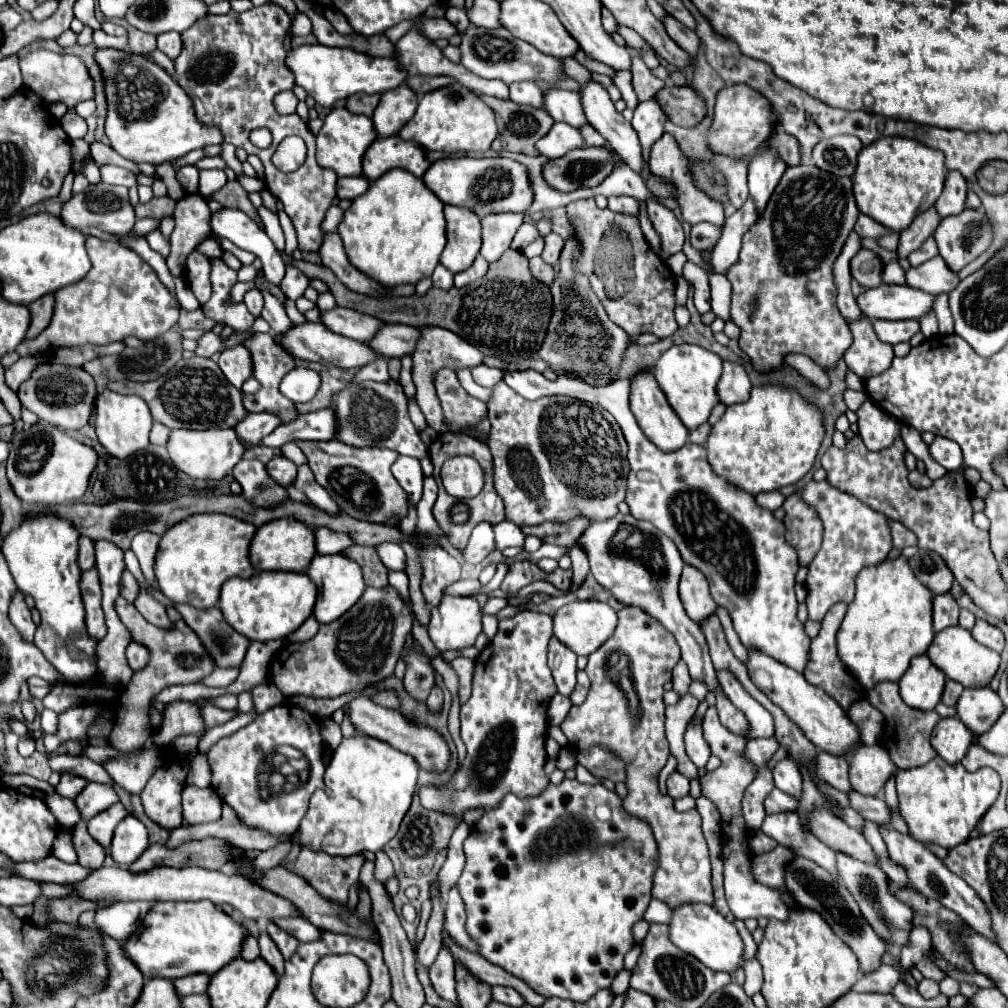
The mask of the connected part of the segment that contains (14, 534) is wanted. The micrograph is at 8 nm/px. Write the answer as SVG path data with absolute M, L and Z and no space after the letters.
M29 508L23 512L21 526L5 536L1 548L17 588L23 594L33 596L35 608L41 614L35 646L65 676L69 684L97 680L97 642L85 636L85 608L81 608L81 590L77 588L77 580L81 578L81 570L77 568L77 540L79 532L71 520Z

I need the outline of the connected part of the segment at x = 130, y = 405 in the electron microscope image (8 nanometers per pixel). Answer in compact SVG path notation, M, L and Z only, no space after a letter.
M105 390L103 394L97 396L95 404L95 432L99 442L105 446L105 450L111 456L117 458L127 458L129 454L145 448L149 444L149 432L151 432L151 412L139 396L123 396L111 390Z

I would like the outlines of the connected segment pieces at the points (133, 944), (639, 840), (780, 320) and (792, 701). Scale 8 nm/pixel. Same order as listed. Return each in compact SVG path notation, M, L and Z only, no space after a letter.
M209 900L159 902L141 922L141 928L127 940L125 950L145 978L173 980L195 972L215 974L233 958L241 956L243 940L243 926Z
M563 780L557 786L549 786L541 796L533 800L521 800L517 796L505 796L499 808L489 810L483 818L473 826L471 834L465 840L465 868L457 882L461 888L461 896L467 910L467 934L477 942L479 954L491 964L501 966L505 972L521 978L531 990L541 994L543 998L563 998L585 1002L595 996L599 990L609 988L617 972L623 968L623 956L633 948L631 928L635 922L643 918L643 912L651 900L653 874L657 870L657 842L651 838L651 828L643 820L633 820L633 816L625 816L621 808L621 798L615 792L609 792L601 784L589 788L577 780Z
M799 164L785 170L777 184L765 216L761 216L743 236L739 262L727 272L733 284L731 320L741 328L739 348L751 358L757 372L769 372L785 364L787 354L805 354L823 370L833 370L853 342L849 324L837 312L837 286L833 280L833 264L853 230L859 210L851 192L851 178L839 178L813 164Z
M747 650L747 672L751 682L775 704L779 706L799 728L803 728L805 736L823 752L833 752L837 756L845 756L853 748L853 740L859 740L859 730L857 726L837 708L837 702L827 696L821 688L809 684L803 674L797 670L773 660L771 656L757 652L757 650Z

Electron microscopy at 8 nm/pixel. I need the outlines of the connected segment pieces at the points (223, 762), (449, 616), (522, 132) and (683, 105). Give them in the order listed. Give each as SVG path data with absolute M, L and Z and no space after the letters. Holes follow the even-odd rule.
M279 704L269 708L249 726L221 738L211 746L207 752L207 762L211 766L211 788L223 800L223 804L233 808L241 824L265 830L275 838L293 834L309 808L311 794L321 788L325 766L319 730L319 720L295 704ZM283 744L297 748L305 756L305 770L291 770L289 774L281 772L281 766L287 762L287 758L277 756L275 748Z
M445 596L437 608L431 608L429 636L441 652L473 646L481 632L481 616L477 598Z
M485 96L483 100L489 108L493 108L499 124L499 136L493 142L493 150L509 150L537 156L539 152L535 148L535 142L551 130L553 118L543 108L521 106L511 100L501 100L493 96Z
M665 86L659 90L655 98L661 100L665 108L669 108L669 120L673 120L673 124L683 128L697 126L707 114L705 102L691 88Z

